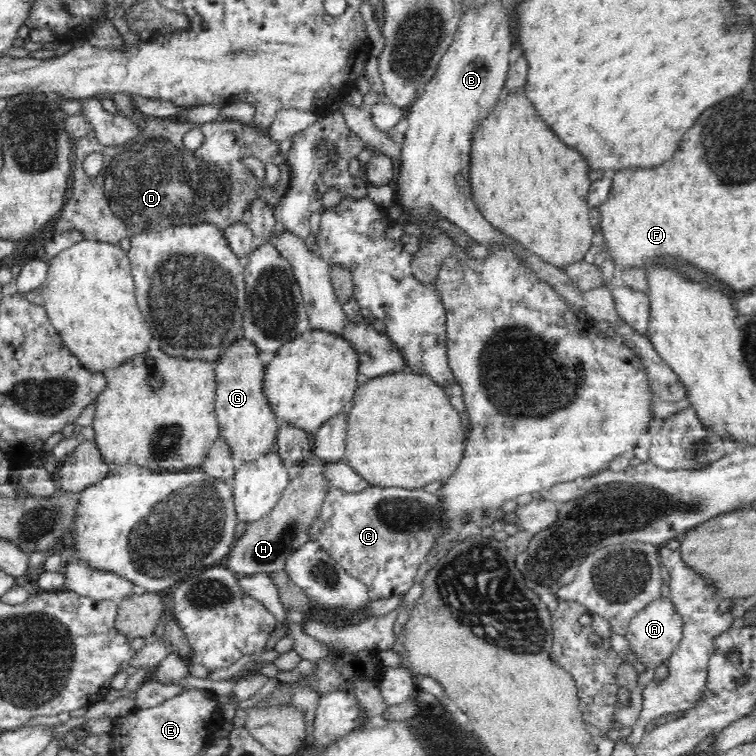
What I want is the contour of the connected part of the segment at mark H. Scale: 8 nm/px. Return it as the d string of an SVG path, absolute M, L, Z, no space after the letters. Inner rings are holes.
M315 457L301 464L300 472L290 481L278 504L266 516L249 523L244 534L235 541L230 556L223 563L226 568L239 576L271 573L284 568L286 557L292 554L295 547L308 541L311 522L326 498L326 490L330 488L323 476L326 464Z

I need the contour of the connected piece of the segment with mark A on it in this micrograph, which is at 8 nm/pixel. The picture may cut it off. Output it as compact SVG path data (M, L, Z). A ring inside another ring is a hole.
M658 597L650 604L647 604L629 624L625 638L631 643L632 649L636 651L638 659L648 668L656 668L664 662L671 652L680 645L683 638L684 621L678 613L672 599Z

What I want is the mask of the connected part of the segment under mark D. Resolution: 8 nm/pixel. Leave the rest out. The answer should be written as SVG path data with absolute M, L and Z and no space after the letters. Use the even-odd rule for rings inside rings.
M147 118L136 122L142 128L142 134L122 146L104 146L95 132L76 139L72 155L72 186L58 224L54 226L55 232L66 234L75 231L86 240L116 245L123 238L141 232L202 221L210 221L224 230L242 220L256 197L276 206L288 192L292 171L286 156L280 154L280 143L272 136L260 136L246 154L259 161L262 171L266 164L274 164L280 170L275 184L262 182L262 186L258 186L256 176L242 162L244 123L220 120L198 125L177 118ZM193 127L200 128L204 135L203 143L196 150L188 149L182 143L183 135ZM92 152L100 152L104 156L103 167L95 177L88 176L82 168Z

